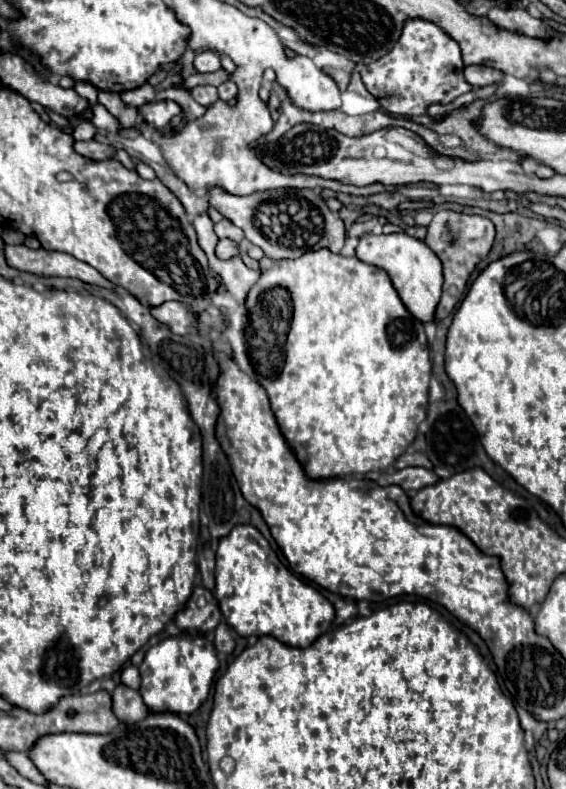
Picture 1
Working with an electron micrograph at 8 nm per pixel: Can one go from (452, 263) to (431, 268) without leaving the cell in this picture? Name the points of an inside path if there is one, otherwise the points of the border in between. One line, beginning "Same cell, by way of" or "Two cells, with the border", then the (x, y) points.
Two cells, with the border (424, 241), (427, 247), (434, 251), (434, 254), (441, 259), (443, 264), (444, 283), (441, 300), (435, 311), (434, 321)

